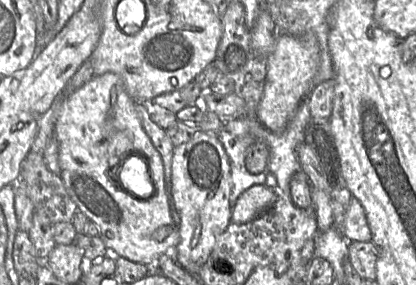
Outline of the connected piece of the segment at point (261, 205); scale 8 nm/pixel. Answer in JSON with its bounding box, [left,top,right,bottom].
[231,184,277,224]

